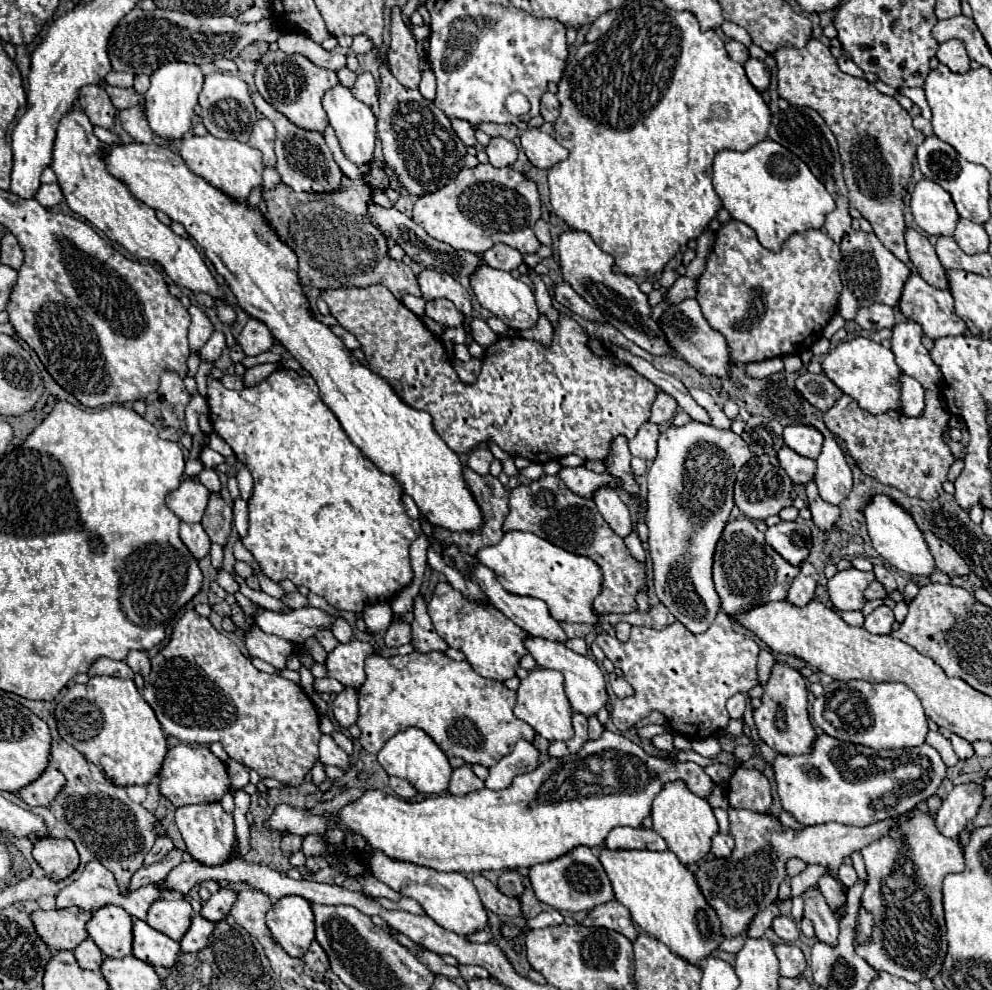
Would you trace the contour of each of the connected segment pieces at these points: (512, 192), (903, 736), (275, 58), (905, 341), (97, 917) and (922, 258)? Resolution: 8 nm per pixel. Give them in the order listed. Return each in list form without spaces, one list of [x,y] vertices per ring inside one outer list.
[[[491,163],[475,169],[461,169],[459,175],[441,191],[423,195],[413,205],[413,221],[421,225],[433,239],[481,255],[493,243],[505,243],[523,255],[535,253],[541,243],[533,239],[533,223],[541,215],[539,191],[523,173],[509,167],[493,167]]]
[[[833,681],[825,687],[825,695],[817,697],[813,703],[815,723],[831,737],[841,741],[851,741],[867,745],[871,749],[905,749],[925,743],[927,735],[927,717],[923,713],[921,701],[917,695],[903,683],[867,683],[867,681]]]
[[[267,51],[261,57],[261,63],[255,71],[255,85],[261,97],[273,105],[279,113],[283,113],[291,123],[305,131],[323,133],[327,127],[327,115],[321,107],[323,95],[339,83],[335,71],[321,69],[313,65],[303,55],[287,55],[283,51]]]
[[[903,321],[893,327],[891,337],[891,351],[895,361],[903,373],[917,379],[923,389],[941,391],[943,387],[943,373],[931,361],[929,351],[921,343],[923,329],[915,321]]]
[[[105,905],[93,913],[85,927],[105,957],[123,959],[131,955],[133,923],[125,909],[117,905]]]
[[[907,229],[905,233],[905,241],[907,241],[907,251],[909,251],[909,259],[913,261],[913,265],[917,267],[919,275],[933,287],[937,289],[949,289],[947,283],[947,271],[941,265],[935,247],[929,243],[929,239],[921,233],[917,233],[915,229]]]

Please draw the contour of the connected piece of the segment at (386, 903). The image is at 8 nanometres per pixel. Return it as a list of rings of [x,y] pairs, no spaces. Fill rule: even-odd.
[[[401,897],[397,903],[395,901],[389,901],[389,899],[377,899],[377,901],[383,907],[389,907],[389,909],[403,909],[403,911],[409,911],[413,915],[423,915],[425,913],[423,907],[415,899],[411,899],[411,897]]]

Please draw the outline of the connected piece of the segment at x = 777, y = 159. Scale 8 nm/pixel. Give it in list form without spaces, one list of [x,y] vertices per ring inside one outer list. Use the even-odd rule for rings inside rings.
[[[773,139],[759,141],[743,153],[731,149],[719,151],[713,159],[713,187],[723,201],[723,207],[731,213],[731,217],[753,227],[759,243],[771,251],[779,251],[783,241],[793,233],[821,229],[825,223],[825,215],[831,213],[835,207],[833,197],[827,193],[825,185],[811,173],[807,163],[803,163],[795,153],[775,143]]]

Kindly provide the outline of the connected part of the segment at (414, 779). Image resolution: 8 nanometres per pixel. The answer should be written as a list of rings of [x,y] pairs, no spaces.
[[[415,727],[393,735],[377,753],[377,761],[389,775],[407,779],[421,795],[441,795],[447,789],[453,771],[447,755],[429,739],[429,735],[425,735],[425,731]]]

